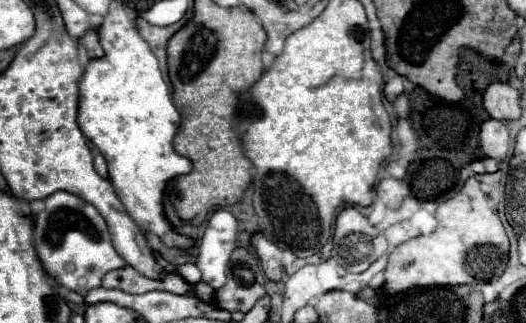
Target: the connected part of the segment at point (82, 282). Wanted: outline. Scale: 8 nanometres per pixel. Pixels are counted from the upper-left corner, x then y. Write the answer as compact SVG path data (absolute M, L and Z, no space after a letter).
M56 191L44 203L46 207L36 215L34 223L34 247L42 267L58 285L86 295L90 289L100 287L108 271L126 265L112 245L106 221L92 203L68 191Z

